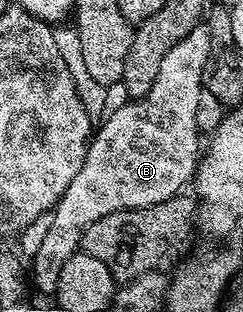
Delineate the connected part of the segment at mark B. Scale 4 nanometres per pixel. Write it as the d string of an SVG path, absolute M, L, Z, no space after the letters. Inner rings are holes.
M203 25L191 29L183 41L179 41L163 57L159 65L159 73L155 77L155 85L142 99L125 101L122 107L108 112L100 120L101 128L92 132L87 149L87 157L83 161L83 169L75 173L71 185L67 185L67 193L53 208L44 224L45 232L33 251L32 286L37 286L41 295L56 296L59 285L59 273L63 265L72 255L78 254L83 233L99 217L107 217L116 211L130 211L136 207L154 207L167 201L172 195L180 195L186 190L185 182L192 180L197 173L199 156L203 151L203 139L195 125L195 108L199 105L199 93L203 90L203 72L207 65L207 57L211 51L211 37Z

